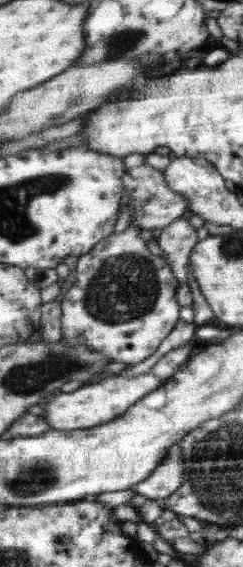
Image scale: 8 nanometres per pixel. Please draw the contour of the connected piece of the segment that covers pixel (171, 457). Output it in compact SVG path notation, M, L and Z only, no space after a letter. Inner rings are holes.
M179 444L173 445L166 453L166 459L159 463L147 480L131 488L139 495L162 502L181 487L183 481L183 455Z

